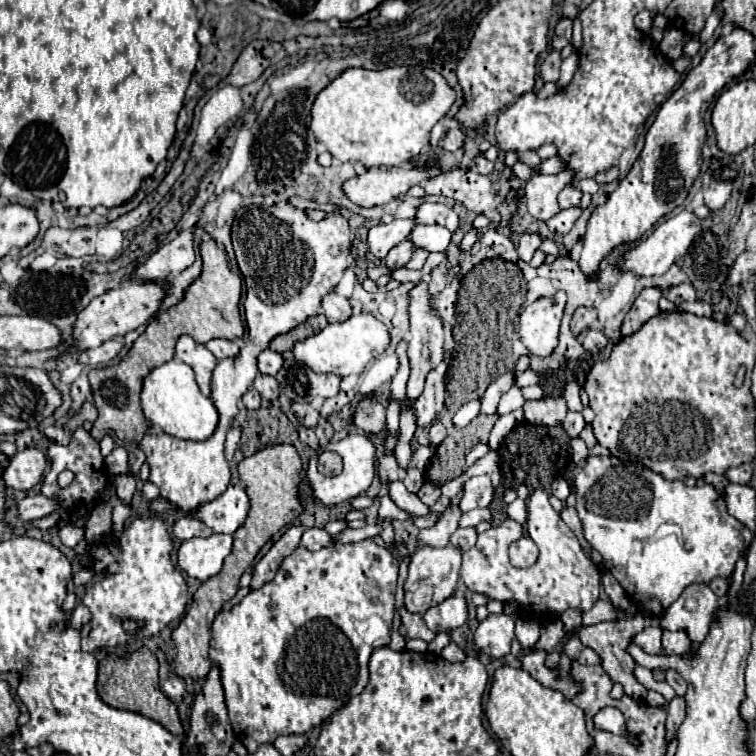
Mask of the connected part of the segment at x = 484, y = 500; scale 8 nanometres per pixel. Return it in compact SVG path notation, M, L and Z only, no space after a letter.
M488 474L482 476L472 476L466 484L464 484L464 494L460 500L460 510L468 512L474 508L488 508L490 502L494 498L494 486Z

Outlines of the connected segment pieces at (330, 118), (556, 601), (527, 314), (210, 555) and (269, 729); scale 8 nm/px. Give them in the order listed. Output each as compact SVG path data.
M392 66L384 70L366 70L366 68L348 68L338 78L334 78L324 90L318 92L312 104L312 132L322 142L332 156L342 162L364 162L372 166L402 166L410 158L426 150L432 126L446 116L454 104L454 90L448 82L432 68L420 66Z
M536 488L530 498L530 518L528 534L538 540L538 560L528 568L516 568L508 560L510 534L506 526L492 526L490 530L478 534L474 548L462 554L462 580L472 592L482 592L490 600L510 602L516 600L524 616L546 616L546 620L558 618L568 608L588 610L598 600L600 574L592 560L582 552L582 546L574 532L562 522L560 514L550 506L548 494Z
M566 292L540 298L522 308L518 334L530 356L550 356L558 344L558 328L566 306Z
M230 534L184 540L178 548L178 566L192 578L206 580L220 572L224 558L232 550Z
M374 540L330 544L316 552L298 546L284 558L272 582L260 590L250 590L240 604L216 616L210 660L220 668L234 734L250 754L260 744L272 744L282 734L308 734L364 690L370 654L390 644L396 584L398 560Z

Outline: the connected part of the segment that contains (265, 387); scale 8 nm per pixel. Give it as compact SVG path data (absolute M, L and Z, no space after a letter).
M258 374L254 378L254 388L260 392L262 398L266 400L276 400L278 394L280 394L280 388L278 388L278 382L274 376L268 376L268 374Z

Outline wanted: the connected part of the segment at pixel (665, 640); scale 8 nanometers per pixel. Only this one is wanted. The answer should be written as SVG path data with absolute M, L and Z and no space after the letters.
M662 630L662 648L664 654L684 654L690 648L690 638L684 630Z

